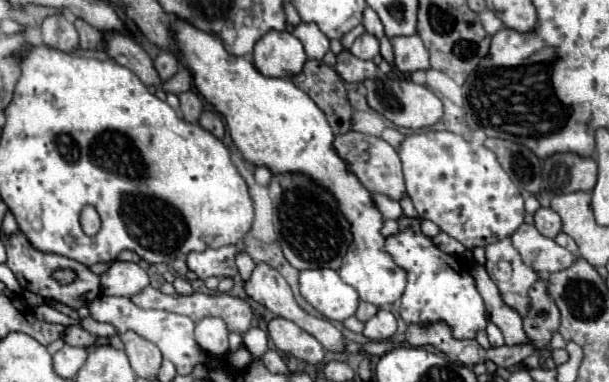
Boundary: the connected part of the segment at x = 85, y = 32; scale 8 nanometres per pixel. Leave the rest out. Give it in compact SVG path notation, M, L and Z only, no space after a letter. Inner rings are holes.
M81 18L75 20L75 28L79 32L79 48L83 48L83 50L103 50L105 48L103 32L95 30Z

